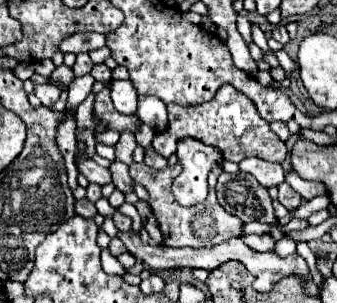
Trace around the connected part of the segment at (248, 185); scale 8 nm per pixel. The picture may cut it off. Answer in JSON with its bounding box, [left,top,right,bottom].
[216,172,276,224]

